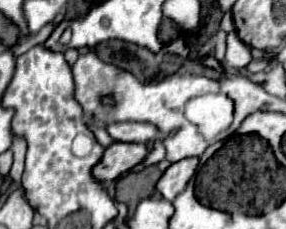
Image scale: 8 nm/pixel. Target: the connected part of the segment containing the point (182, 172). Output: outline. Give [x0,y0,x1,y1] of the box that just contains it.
[157,157,199,201]

